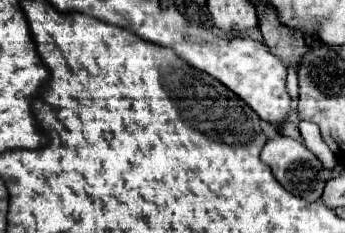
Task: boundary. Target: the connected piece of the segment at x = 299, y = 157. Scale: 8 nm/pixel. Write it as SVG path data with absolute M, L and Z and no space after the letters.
M279 137L279 139L269 139L267 145L261 151L261 161L267 163L275 175L275 179L293 195L315 203L321 199L325 183L329 179L329 173L323 169L321 161L299 141L291 139L291 137Z

